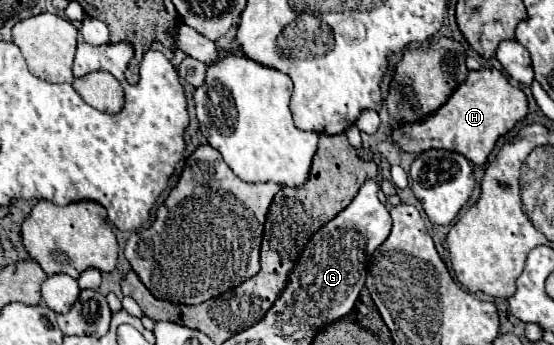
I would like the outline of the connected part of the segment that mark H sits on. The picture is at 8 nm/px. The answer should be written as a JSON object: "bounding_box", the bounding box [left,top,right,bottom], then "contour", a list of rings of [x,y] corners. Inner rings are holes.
{"bounding_box":[391,68,527,164],"contour":[[[481,68],[469,72],[465,84],[461,84],[433,116],[425,122],[405,124],[395,122],[391,132],[393,144],[409,154],[421,154],[431,148],[443,148],[451,152],[459,152],[469,158],[473,164],[485,164],[491,154],[495,142],[507,134],[517,122],[527,116],[527,96],[521,88],[513,86],[509,78],[495,68]]]}

